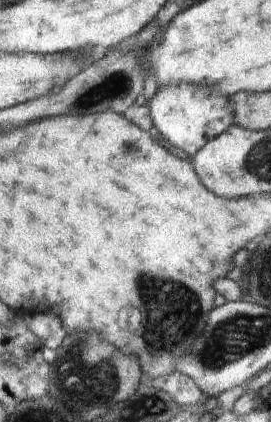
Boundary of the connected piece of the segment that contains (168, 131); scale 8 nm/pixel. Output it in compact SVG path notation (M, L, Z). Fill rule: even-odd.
M170 83L159 87L148 102L152 123L160 135L176 149L193 156L211 139L218 137L234 122L234 109L228 103L228 96L218 93L206 85L192 83Z

